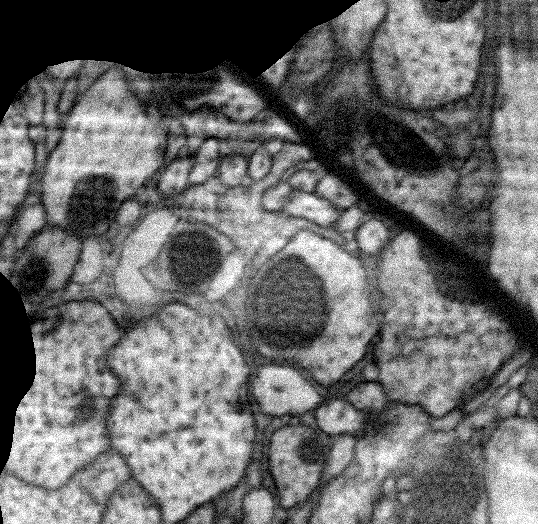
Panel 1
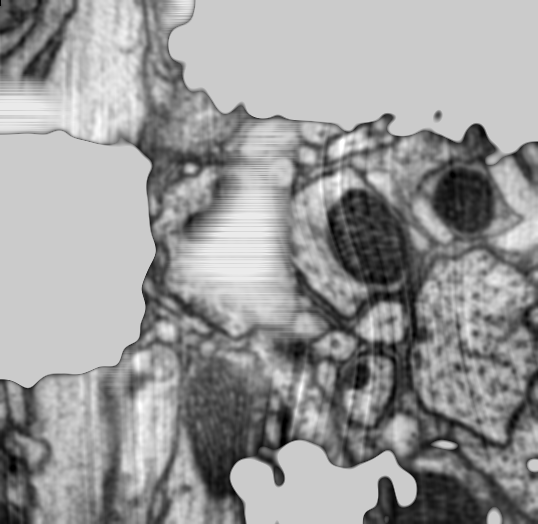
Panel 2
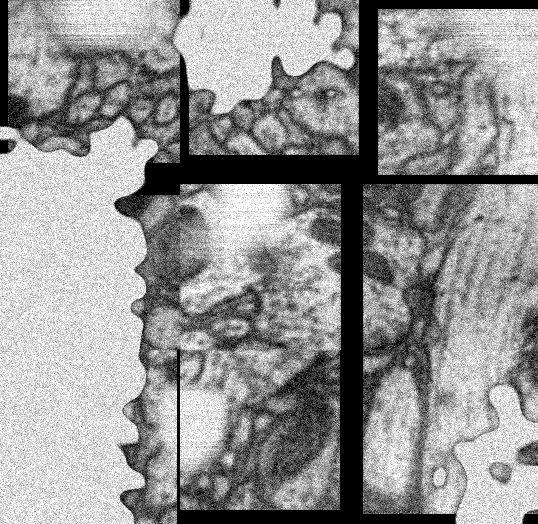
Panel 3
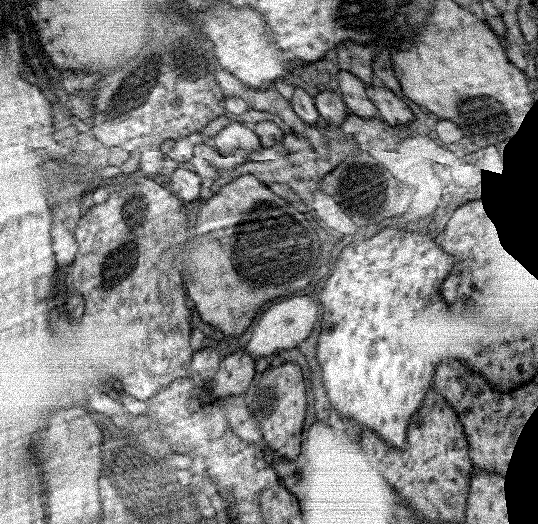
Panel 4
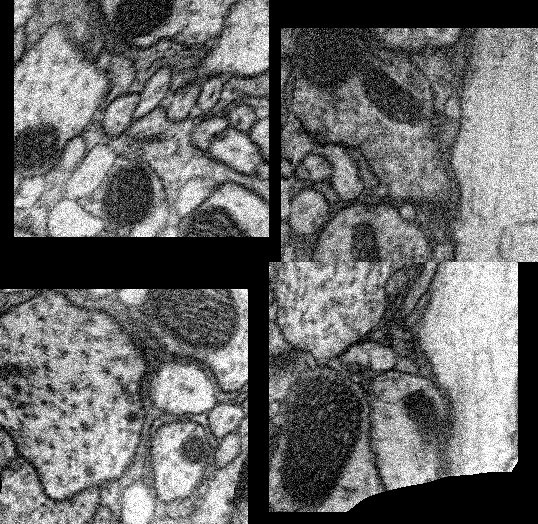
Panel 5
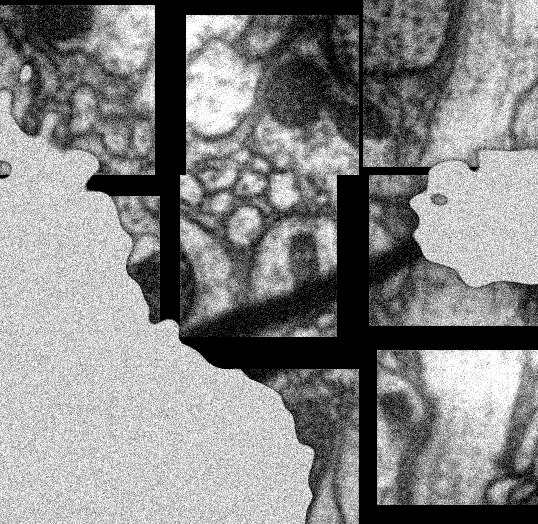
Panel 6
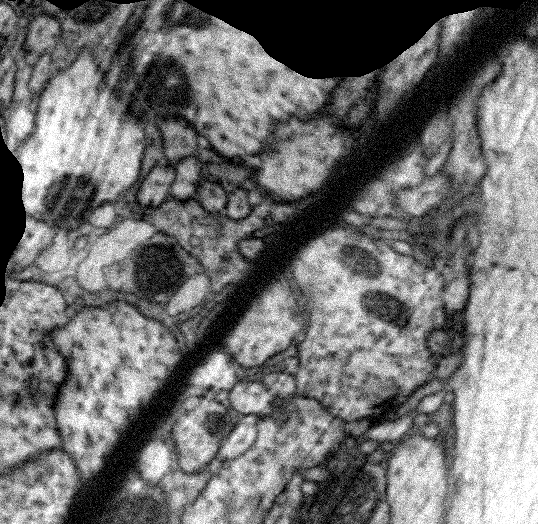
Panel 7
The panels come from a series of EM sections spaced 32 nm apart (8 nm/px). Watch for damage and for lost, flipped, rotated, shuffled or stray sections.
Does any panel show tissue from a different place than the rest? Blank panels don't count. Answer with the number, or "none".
none

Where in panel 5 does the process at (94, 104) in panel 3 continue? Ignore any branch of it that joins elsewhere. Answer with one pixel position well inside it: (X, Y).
(117, 118)

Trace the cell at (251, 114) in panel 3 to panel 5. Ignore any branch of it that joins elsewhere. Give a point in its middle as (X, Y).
(240, 116)

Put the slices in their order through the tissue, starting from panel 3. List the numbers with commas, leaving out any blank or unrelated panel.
3, 7, 4, 1, 2, 6, 5

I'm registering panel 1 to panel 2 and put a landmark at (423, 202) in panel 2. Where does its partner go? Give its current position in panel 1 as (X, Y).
(232, 262)

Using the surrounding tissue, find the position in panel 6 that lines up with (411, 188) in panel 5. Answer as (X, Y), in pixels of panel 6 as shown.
(379, 187)

